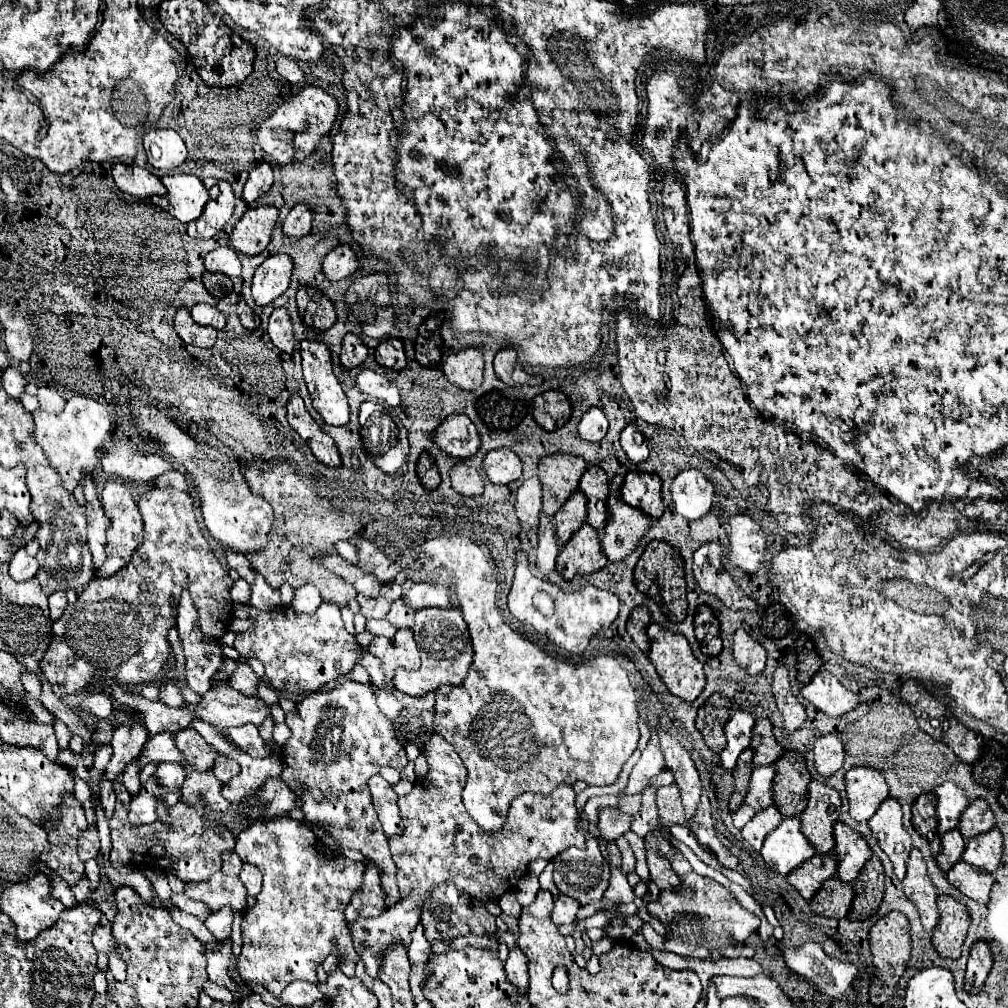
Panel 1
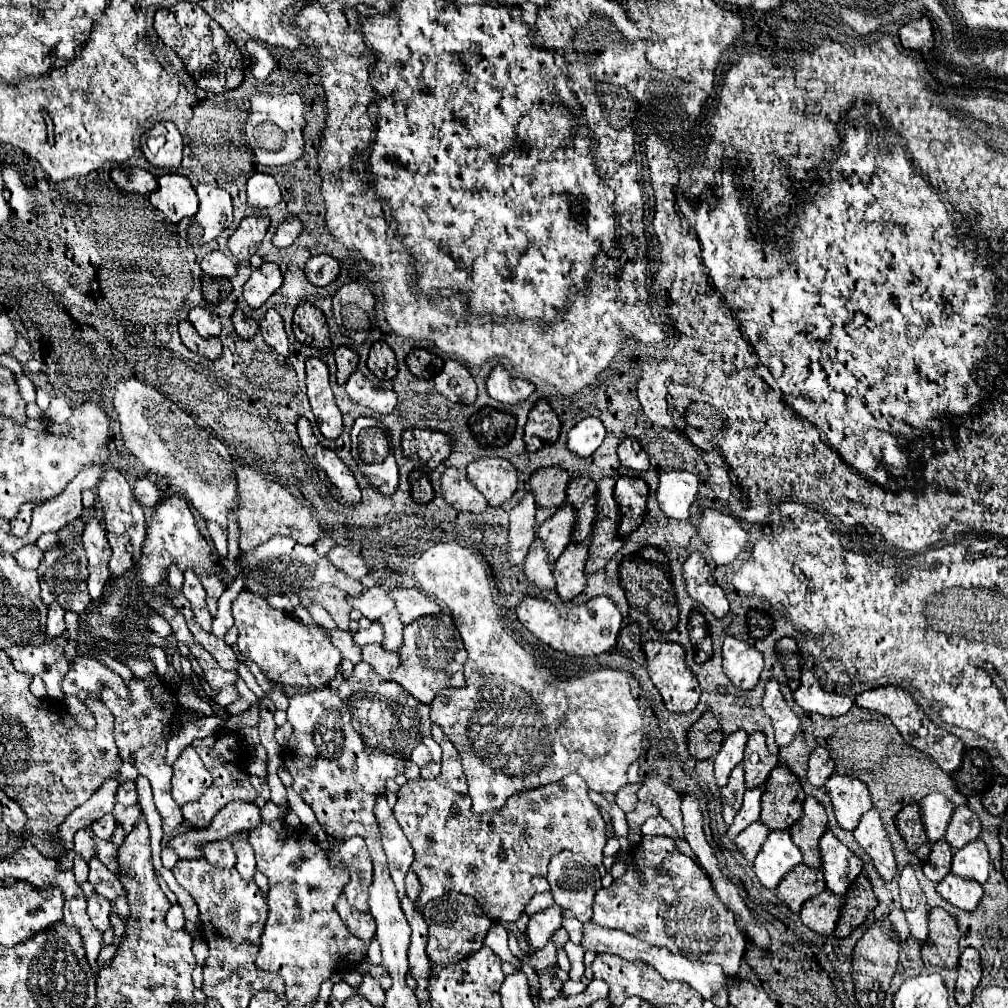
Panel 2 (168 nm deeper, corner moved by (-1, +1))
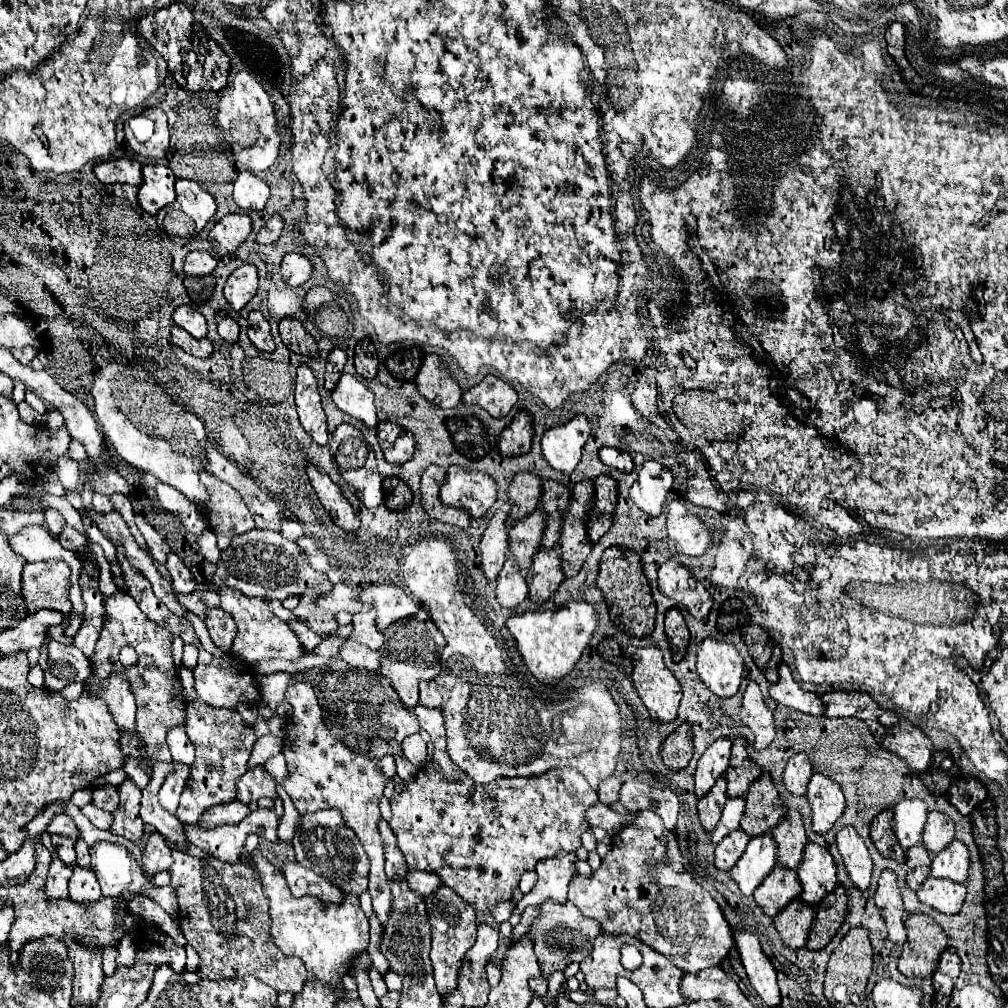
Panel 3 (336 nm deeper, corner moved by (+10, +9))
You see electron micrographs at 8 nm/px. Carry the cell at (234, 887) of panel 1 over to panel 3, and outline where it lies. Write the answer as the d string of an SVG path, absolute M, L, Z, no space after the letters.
M173 850L171 856L171 886L179 900L177 920L187 942L201 956L199 976L225 980L251 974L277 992L301 992L305 966L295 956L283 956L269 936L269 900L263 892L257 868L245 862L229 864L217 858L197 860L179 850Z

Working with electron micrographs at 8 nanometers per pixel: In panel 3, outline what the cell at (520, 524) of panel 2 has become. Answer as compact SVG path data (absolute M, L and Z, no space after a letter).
M509 502L503 504L503 508L499 508L493 518L489 520L483 536L481 536L481 568L487 580L497 580L497 572L501 572L505 560L507 560L507 520L509 514Z

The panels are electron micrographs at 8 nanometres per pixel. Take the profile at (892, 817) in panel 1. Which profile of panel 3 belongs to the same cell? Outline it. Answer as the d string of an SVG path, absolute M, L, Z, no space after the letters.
M845 826L837 834L835 844L839 848L839 854L843 856L843 864L849 872L853 886L859 890L867 890L871 872L873 872L873 862L871 862L871 856L867 852L863 840L857 836L853 826Z

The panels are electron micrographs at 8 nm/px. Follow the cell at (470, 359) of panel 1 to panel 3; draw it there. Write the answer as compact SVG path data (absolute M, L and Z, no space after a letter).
M431 354L425 358L423 366L415 376L415 384L421 396L439 408L455 408L461 402L461 388L441 366L439 356Z

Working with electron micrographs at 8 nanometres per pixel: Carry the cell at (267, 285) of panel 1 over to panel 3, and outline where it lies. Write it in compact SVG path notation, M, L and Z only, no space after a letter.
M243 264L241 268L237 268L227 284L225 284L225 298L231 304L233 310L241 310L257 292L257 268L253 268L251 264Z

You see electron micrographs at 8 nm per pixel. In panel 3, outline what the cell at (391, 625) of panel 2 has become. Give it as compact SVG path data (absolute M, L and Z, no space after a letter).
M373 610L359 612L353 616L353 632L349 638L369 646L371 650L377 650L385 642L385 636L381 632L377 632L377 628L373 624Z

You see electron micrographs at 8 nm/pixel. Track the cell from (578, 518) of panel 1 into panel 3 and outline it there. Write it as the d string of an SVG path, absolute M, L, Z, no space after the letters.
M537 508L509 530L509 554L517 560L517 566L523 572L529 570L531 558L539 550L541 528L545 528L545 516L541 516L541 508Z

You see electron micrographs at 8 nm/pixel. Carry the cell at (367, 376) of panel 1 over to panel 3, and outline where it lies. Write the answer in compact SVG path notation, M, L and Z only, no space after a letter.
M343 374L335 392L333 402L339 410L351 418L363 422L369 430L377 428L377 414L373 404L373 392L351 374Z

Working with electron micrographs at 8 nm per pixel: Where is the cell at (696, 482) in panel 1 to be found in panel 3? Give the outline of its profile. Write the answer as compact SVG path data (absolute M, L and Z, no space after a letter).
M647 460L639 472L639 478L633 482L629 496L631 500L649 516L659 516L673 484L671 472L659 462Z

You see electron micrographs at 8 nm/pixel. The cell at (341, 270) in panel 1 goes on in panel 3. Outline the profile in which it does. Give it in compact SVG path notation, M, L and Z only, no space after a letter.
M285 254L283 256L281 276L291 288L301 286L303 282L307 282L311 272L313 272L313 266L305 256L301 256L301 254Z

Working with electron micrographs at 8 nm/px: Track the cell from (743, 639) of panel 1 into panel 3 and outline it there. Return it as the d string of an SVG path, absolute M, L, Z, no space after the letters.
M705 638L697 652L699 680L719 698L729 698L739 690L743 660L733 644Z

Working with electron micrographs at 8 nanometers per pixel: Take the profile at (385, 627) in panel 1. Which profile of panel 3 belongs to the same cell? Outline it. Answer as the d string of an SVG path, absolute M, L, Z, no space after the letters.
M337 638L337 640L323 640L323 642L313 650L313 654L319 654L319 656L337 656L341 642L343 642L343 638Z

